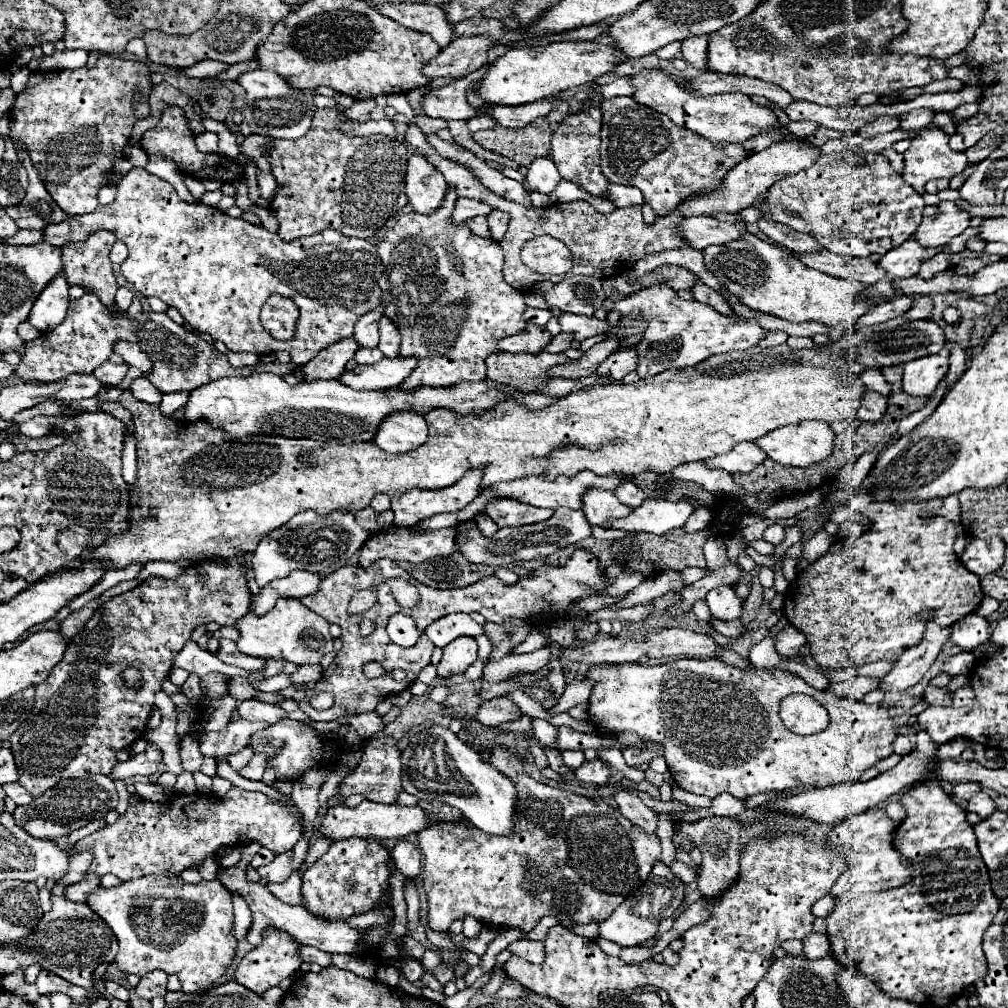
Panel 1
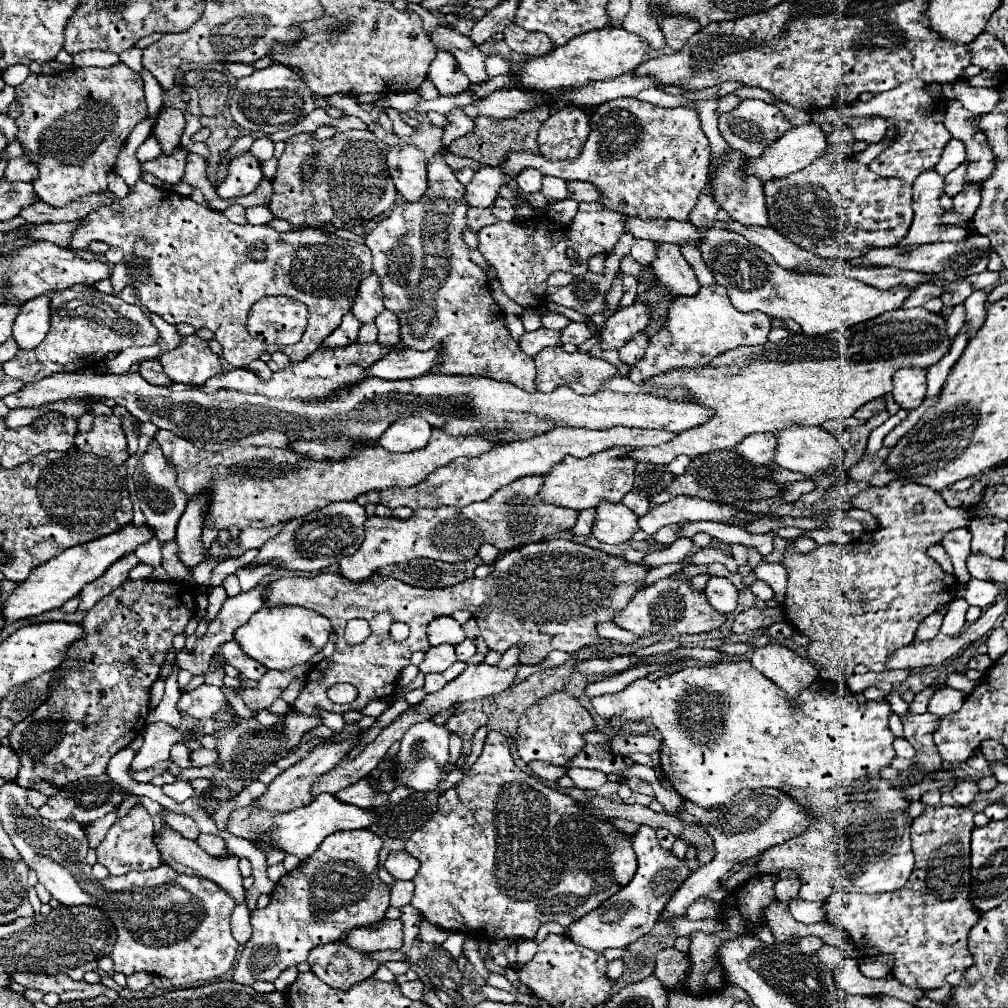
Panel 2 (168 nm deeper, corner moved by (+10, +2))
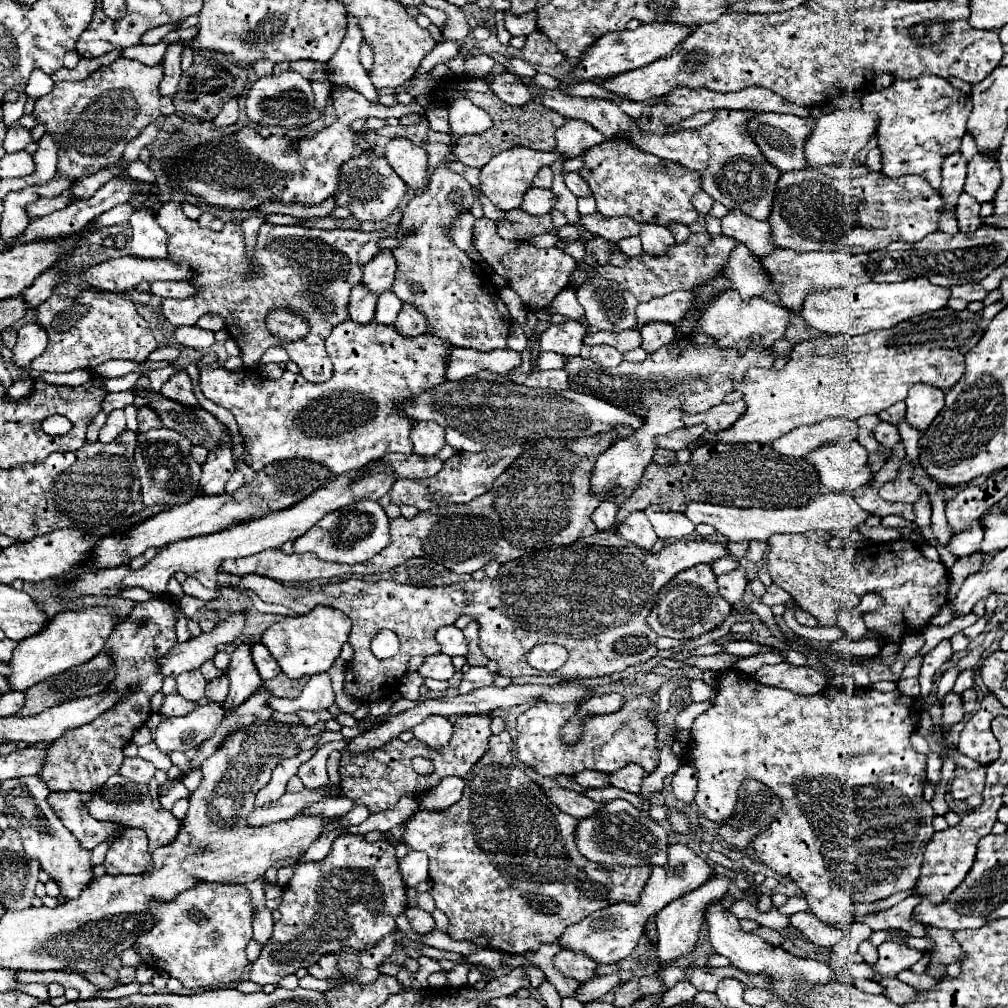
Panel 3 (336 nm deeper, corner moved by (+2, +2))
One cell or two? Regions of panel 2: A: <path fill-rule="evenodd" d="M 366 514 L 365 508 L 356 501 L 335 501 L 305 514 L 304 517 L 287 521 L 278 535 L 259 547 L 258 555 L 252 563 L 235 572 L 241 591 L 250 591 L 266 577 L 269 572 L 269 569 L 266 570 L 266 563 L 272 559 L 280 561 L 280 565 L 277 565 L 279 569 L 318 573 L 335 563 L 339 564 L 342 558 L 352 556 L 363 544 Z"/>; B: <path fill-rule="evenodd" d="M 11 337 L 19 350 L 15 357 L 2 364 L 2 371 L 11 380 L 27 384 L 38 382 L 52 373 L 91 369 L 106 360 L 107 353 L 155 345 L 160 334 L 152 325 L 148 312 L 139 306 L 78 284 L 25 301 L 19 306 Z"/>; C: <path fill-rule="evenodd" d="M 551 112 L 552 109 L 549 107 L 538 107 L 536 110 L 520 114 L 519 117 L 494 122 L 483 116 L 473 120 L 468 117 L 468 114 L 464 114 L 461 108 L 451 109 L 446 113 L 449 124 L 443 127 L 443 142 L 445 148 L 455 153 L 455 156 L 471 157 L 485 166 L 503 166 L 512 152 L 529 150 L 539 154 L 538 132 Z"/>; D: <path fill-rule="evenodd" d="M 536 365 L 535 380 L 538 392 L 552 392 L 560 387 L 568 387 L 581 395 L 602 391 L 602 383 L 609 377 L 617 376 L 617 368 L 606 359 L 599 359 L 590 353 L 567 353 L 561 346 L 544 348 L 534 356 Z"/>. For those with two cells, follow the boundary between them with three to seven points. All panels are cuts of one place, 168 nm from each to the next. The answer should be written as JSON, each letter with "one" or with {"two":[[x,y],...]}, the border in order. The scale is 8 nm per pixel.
{"A":"one","B":{"two":[[50,295],[50,323],[47,333],[33,348],[19,349]]},"C":{"two":[[474,120],[470,133],[466,133],[446,147]]},"D":"one"}

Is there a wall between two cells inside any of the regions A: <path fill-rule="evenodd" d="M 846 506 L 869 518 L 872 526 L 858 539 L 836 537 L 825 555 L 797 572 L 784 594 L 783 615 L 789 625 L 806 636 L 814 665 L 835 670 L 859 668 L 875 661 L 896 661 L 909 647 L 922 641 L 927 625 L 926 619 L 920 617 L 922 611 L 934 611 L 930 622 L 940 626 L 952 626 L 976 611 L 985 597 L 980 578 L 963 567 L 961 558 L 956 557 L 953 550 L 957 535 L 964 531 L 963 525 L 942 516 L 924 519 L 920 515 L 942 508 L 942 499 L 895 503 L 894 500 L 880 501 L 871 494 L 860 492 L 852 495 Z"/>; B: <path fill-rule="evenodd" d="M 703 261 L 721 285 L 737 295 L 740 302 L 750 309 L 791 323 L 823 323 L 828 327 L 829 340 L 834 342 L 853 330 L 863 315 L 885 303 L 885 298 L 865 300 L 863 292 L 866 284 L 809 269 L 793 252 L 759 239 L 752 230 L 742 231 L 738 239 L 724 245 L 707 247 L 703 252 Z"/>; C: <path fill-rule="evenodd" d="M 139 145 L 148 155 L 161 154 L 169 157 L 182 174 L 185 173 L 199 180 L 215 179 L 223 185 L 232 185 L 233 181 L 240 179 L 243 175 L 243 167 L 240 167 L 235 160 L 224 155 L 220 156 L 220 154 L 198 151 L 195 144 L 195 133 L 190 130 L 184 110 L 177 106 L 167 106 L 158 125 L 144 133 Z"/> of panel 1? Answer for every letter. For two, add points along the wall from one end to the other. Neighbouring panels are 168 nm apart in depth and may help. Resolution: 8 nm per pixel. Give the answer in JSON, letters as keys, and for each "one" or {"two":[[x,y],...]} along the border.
{"A":"one","B":"one","C":"one"}

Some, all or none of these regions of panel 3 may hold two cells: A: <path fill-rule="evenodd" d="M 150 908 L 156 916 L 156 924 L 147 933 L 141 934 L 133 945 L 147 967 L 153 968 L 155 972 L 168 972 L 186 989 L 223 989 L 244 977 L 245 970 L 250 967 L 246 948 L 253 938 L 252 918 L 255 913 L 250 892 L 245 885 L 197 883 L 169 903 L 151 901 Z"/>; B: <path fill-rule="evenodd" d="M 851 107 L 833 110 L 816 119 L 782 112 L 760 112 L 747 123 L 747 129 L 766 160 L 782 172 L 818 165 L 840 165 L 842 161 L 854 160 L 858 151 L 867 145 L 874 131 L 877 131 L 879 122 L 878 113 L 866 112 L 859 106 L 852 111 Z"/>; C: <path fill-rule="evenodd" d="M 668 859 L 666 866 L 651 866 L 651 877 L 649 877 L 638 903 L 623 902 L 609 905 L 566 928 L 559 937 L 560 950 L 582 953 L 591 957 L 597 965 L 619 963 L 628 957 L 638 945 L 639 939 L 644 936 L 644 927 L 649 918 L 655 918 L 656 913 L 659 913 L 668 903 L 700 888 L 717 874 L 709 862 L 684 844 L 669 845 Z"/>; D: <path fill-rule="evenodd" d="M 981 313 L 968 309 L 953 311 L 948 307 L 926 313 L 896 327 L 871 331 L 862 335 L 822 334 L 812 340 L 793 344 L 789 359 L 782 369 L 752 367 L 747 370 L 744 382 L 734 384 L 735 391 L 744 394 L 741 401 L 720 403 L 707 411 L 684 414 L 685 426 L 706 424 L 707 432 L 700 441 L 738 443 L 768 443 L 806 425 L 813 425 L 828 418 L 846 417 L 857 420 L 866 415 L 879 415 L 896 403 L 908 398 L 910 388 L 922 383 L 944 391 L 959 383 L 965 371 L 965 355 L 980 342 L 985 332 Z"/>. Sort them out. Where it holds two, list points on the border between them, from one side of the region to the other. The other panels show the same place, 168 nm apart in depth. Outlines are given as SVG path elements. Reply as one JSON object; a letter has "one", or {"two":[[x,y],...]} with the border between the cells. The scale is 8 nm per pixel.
{"A":"one","B":{"two":[[815,119],[811,133],[803,147],[804,159],[808,166]]},"C":"one","D":{"two":[[743,399],[746,405],[745,411],[733,424],[717,432],[707,432]]}}

